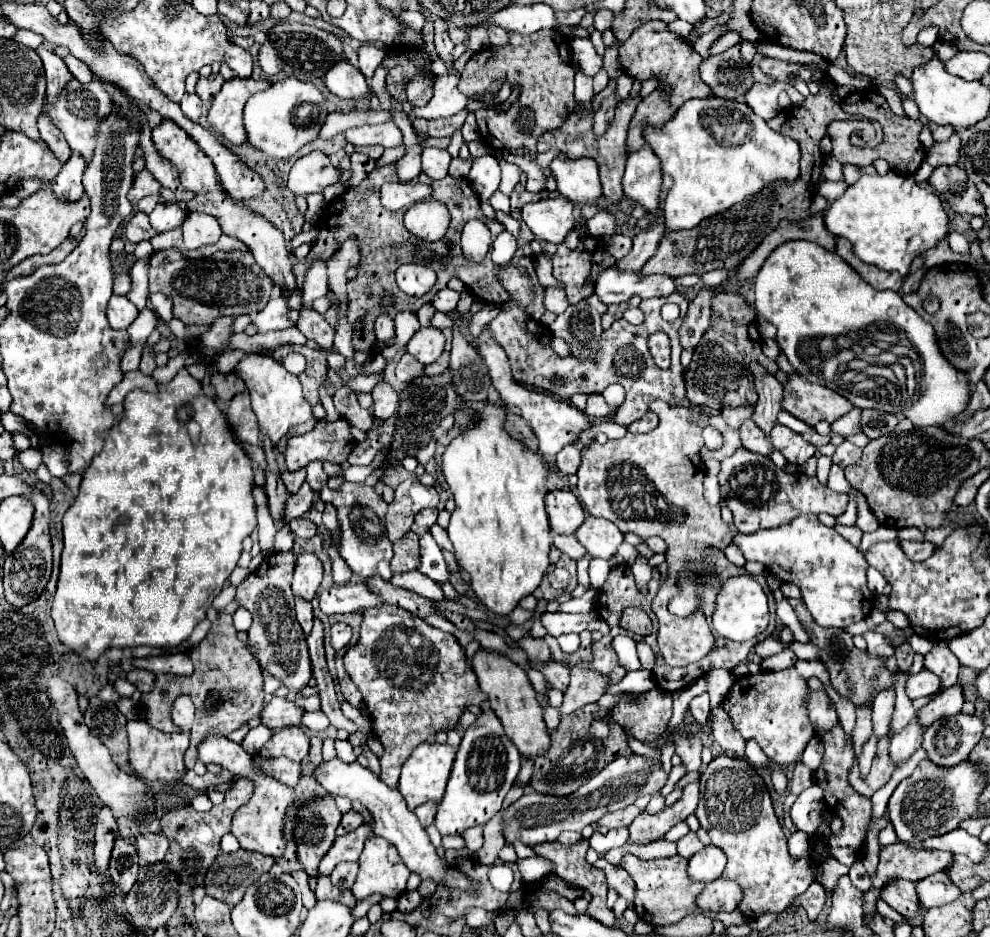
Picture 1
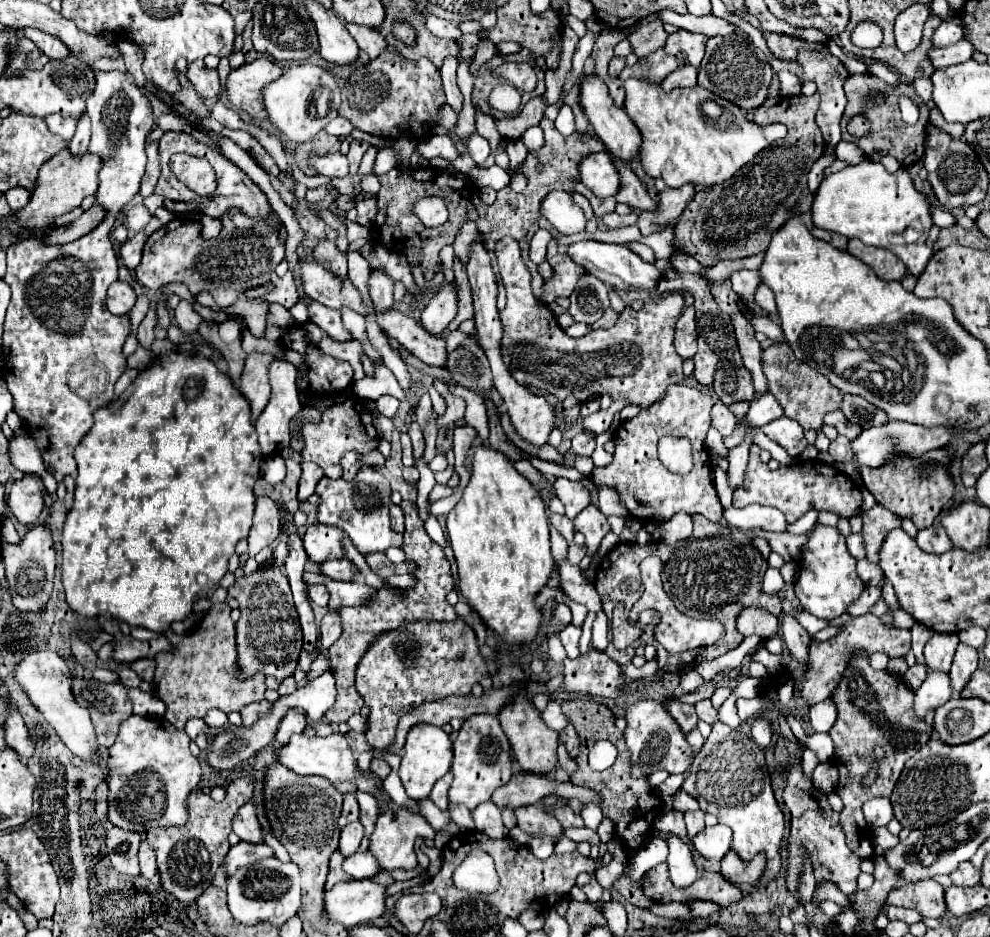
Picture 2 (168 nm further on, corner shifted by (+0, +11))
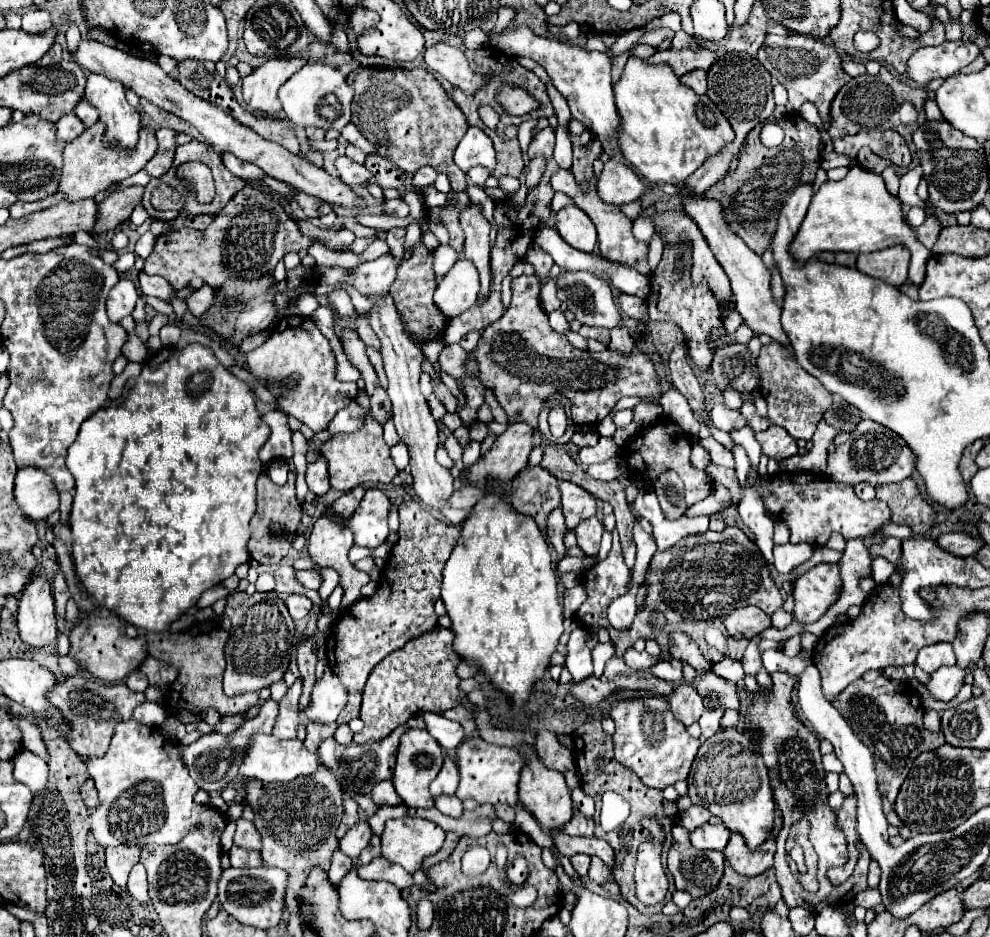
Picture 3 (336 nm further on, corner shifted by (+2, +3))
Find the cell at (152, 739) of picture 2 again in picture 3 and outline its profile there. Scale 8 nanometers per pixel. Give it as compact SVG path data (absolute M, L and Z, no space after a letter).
M134 719L116 725L108 753L100 759L94 759L94 757L88 759L86 765L100 795L100 805L90 815L90 831L102 847L108 847L108 845L144 847L148 843L176 845L180 839L184 839L184 835L190 829L194 795L200 787L192 781L180 757L180 747L172 743L160 727L142 725L142 723L136 723Z

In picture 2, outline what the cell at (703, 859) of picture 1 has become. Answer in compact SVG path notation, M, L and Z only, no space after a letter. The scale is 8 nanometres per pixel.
M718 823L714 827L706 827L692 839L696 851L706 859L722 859L732 843L732 831L730 827Z

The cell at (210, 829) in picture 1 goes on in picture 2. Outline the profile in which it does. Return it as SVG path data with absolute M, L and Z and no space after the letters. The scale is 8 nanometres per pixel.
M240 777L234 783L230 783L226 791L228 795L222 803L214 803L210 795L194 791L188 799L190 819L184 827L156 827L146 833L150 845L154 845L156 851L156 865L162 889L174 895L184 905L192 905L206 891L206 887L212 885L212 879L222 865L222 857L230 849L228 845L228 835L232 831L230 823L238 809L244 805L244 801L252 799L254 779Z

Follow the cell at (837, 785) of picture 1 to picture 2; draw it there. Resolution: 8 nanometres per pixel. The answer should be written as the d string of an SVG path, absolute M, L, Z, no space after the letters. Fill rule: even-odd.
M855 655L848 663L838 685L832 695L832 701L838 707L838 719L830 729L830 737L838 751L838 759L834 765L840 773L836 793L844 801L844 809L840 813L840 823L846 833L848 847L862 859L870 859L874 855L872 837L868 823L862 815L862 805L872 797L890 797L904 763L932 737L934 729L926 725L924 719L914 717L914 691L904 683L904 679L896 679L888 671L874 671L868 663L868 657ZM874 749L884 749L884 759L876 767L876 781L872 787L864 787L864 777L872 767Z

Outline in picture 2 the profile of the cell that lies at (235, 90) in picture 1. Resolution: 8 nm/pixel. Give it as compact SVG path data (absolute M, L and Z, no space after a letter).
M260 57L252 63L244 63L242 67L234 69L228 77L226 85L228 99L254 119L264 119L266 107L262 101L262 89L270 81L278 79L282 71L284 69L278 63L266 57Z

